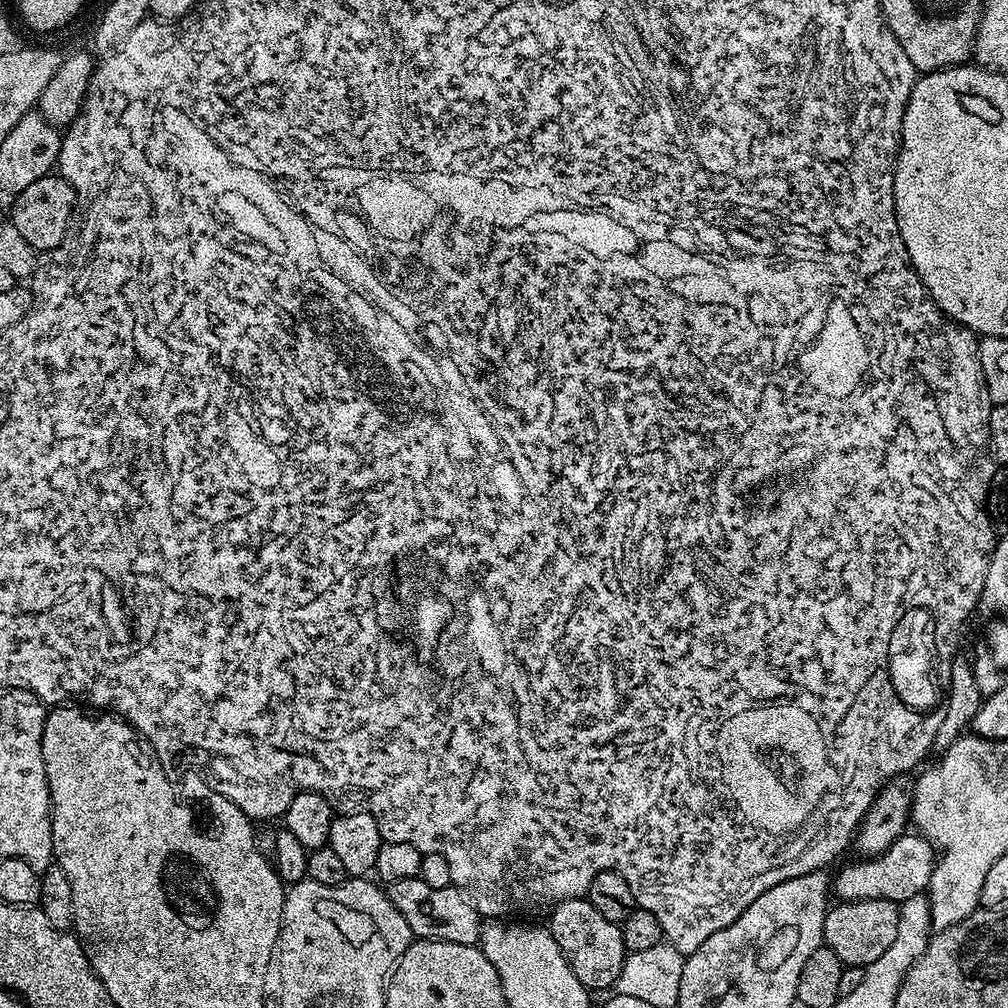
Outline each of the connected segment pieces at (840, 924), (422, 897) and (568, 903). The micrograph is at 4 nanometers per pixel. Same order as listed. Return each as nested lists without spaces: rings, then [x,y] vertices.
[[[870,898],[833,903],[824,919],[824,944],[830,950],[834,950],[834,954],[838,954],[838,958],[844,965],[864,968],[870,962],[874,962],[874,958],[880,957],[884,951],[890,950],[890,942],[894,942],[894,934],[898,934],[899,917],[900,910],[897,901],[894,900]]]
[[[415,876],[401,878],[400,881],[387,885],[386,891],[394,910],[398,910],[402,918],[406,918],[406,926],[410,926],[413,937],[479,945],[482,917],[459,888],[429,886],[428,883],[422,882],[419,876]]]
[[[586,898],[562,901],[551,909],[551,916],[552,937],[554,942],[558,942],[562,954],[566,954],[566,962],[570,962],[574,978],[578,978],[578,982],[582,982],[582,986],[589,990],[611,989],[622,970],[626,955],[620,925],[602,918],[602,914],[598,914],[598,910],[594,910]]]

